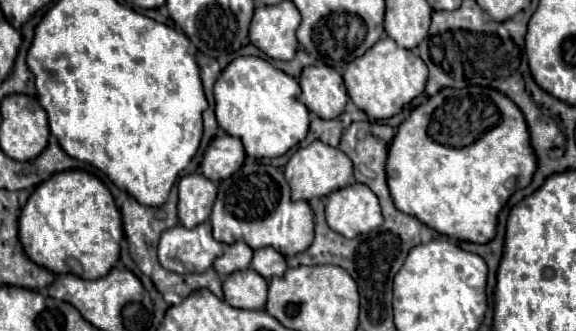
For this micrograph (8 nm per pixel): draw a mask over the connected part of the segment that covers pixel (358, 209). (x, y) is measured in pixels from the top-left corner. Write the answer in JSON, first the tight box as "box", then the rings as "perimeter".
{"box":[326,184,382,238],"perimeter":[[[352,184],[332,192],[326,198],[326,222],[346,238],[370,232],[382,224],[376,194],[366,184]]]}

